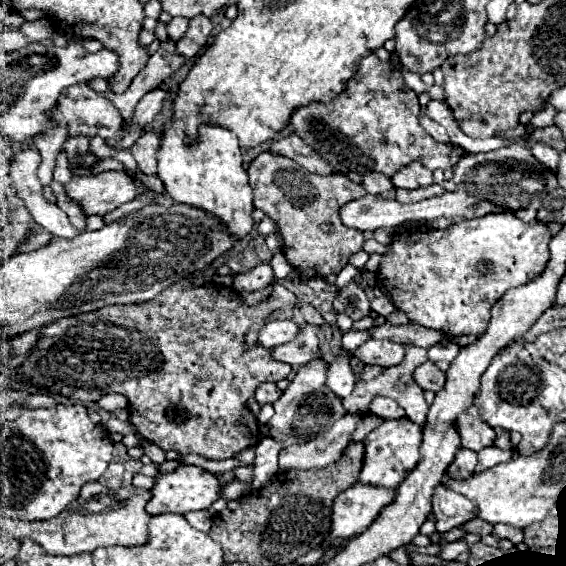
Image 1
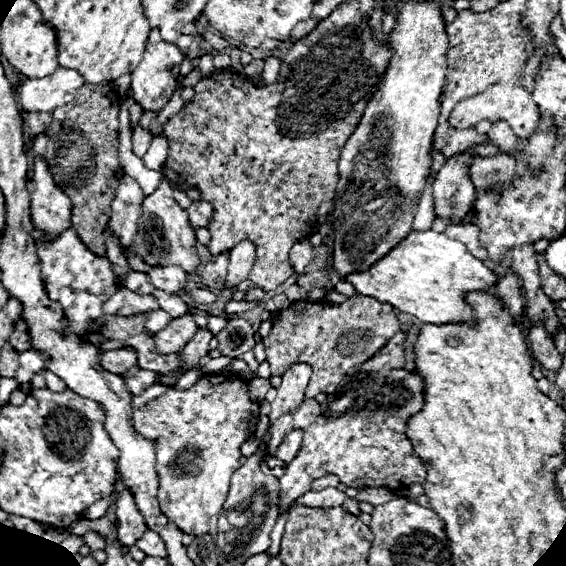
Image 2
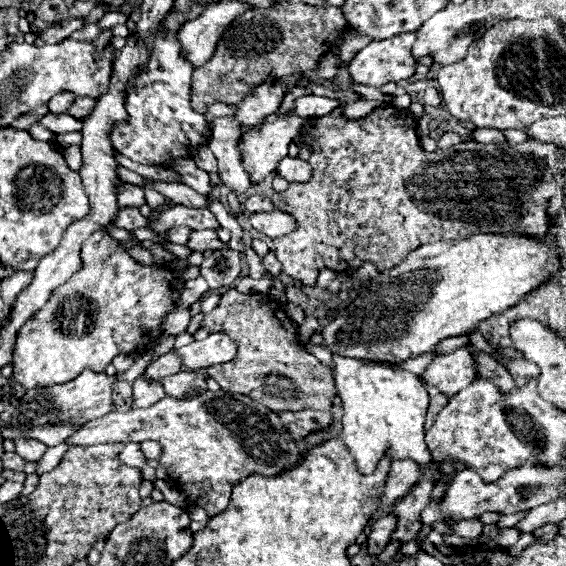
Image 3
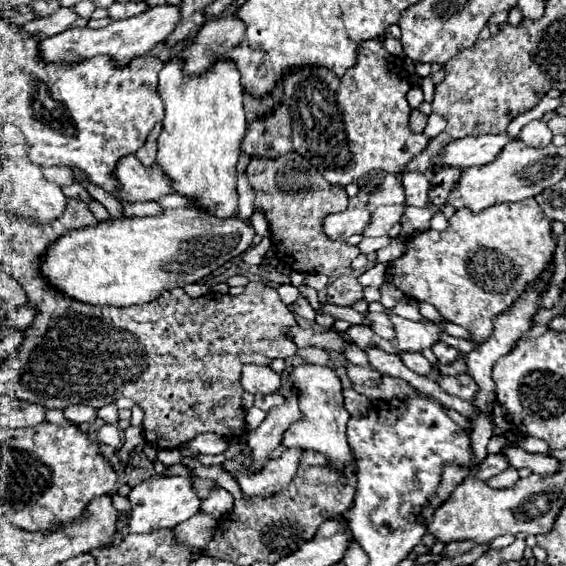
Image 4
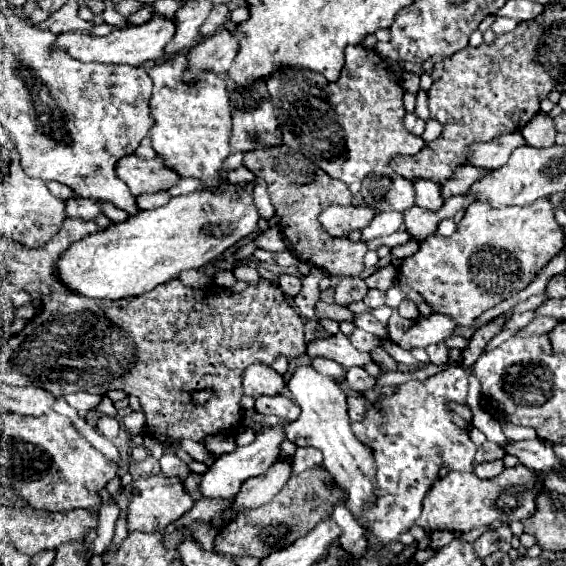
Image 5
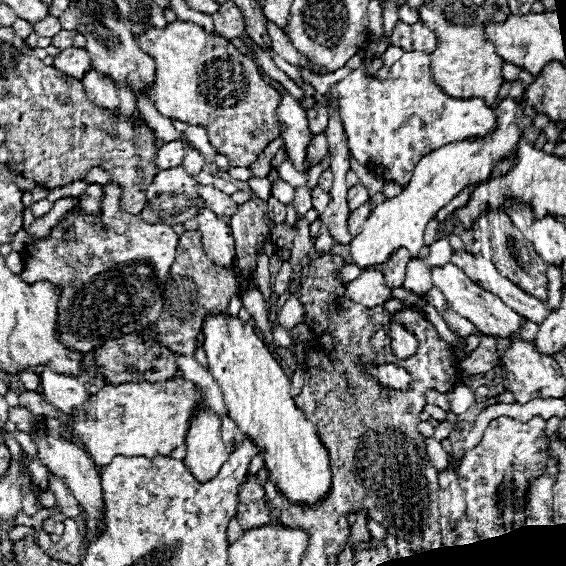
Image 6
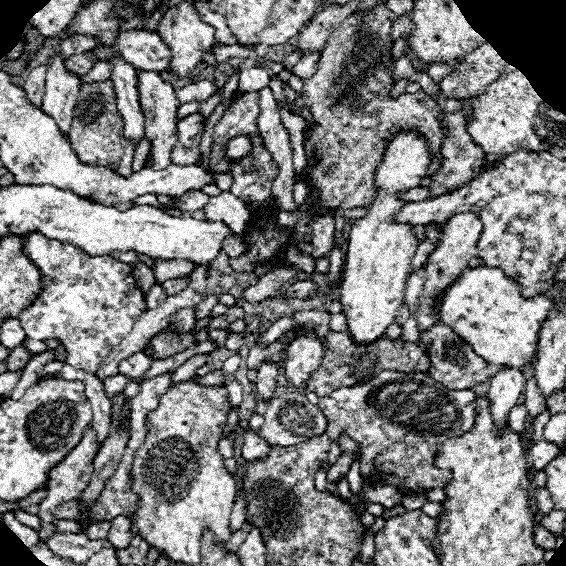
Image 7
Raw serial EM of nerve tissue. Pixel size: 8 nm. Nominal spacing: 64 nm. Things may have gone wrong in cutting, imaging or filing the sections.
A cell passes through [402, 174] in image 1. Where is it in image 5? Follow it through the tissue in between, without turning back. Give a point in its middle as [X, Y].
[427, 196]

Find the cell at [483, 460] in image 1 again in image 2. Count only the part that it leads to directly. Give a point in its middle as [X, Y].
[7, 364]

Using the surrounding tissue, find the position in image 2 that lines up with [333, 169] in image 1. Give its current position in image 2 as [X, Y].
[341, 383]

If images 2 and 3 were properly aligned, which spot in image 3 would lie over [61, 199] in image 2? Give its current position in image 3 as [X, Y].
[204, 51]

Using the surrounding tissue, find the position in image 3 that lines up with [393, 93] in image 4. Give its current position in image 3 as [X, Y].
[188, 470]

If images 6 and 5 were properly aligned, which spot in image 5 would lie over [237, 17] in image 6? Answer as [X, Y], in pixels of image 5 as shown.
[557, 296]

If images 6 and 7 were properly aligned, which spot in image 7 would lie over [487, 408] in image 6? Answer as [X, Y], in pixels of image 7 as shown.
[240, 52]

